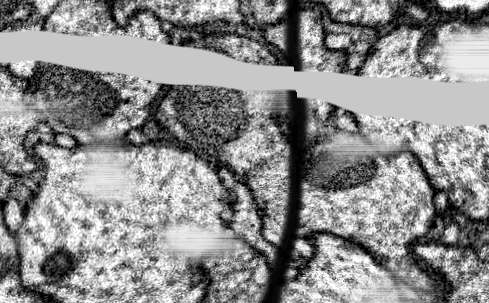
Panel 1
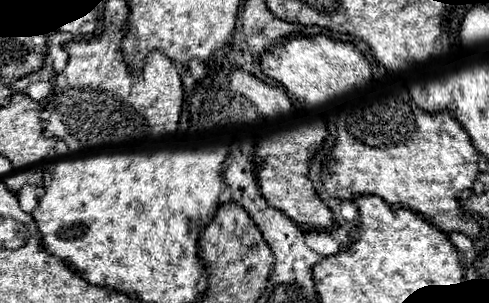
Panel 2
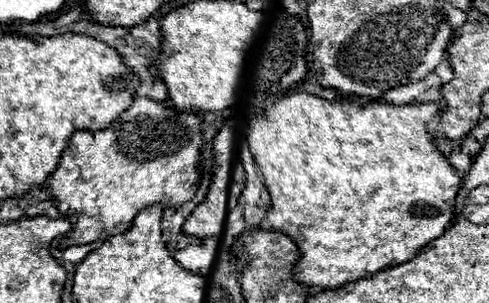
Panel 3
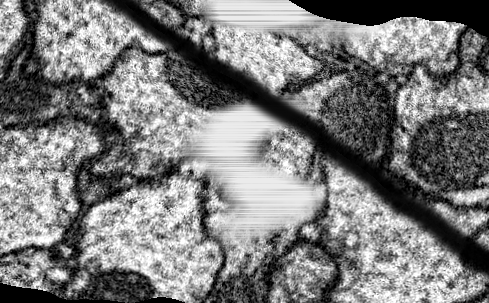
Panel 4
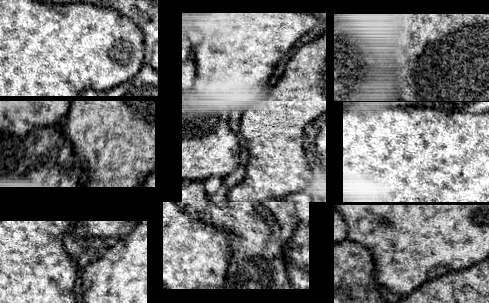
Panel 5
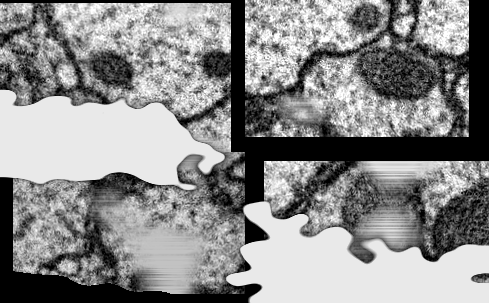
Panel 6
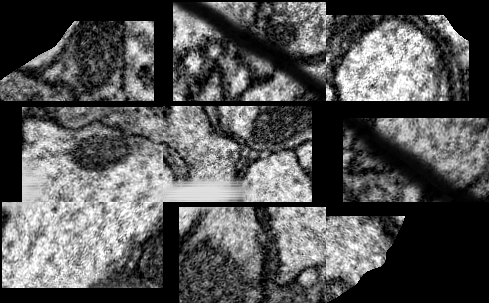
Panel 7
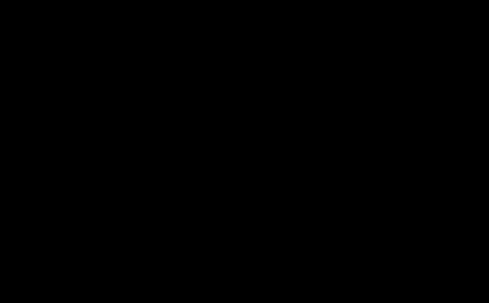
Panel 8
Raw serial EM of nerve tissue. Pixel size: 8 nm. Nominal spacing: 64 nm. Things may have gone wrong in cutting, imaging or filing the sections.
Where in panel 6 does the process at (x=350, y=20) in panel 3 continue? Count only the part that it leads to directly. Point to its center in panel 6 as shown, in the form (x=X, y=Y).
(x=482, y=199)

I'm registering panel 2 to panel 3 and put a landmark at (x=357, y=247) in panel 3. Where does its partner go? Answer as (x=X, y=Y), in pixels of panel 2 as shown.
(x=137, y=263)

